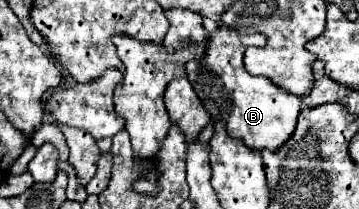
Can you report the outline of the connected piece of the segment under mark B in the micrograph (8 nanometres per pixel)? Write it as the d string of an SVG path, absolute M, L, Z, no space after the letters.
M205 19L203 27L209 31L209 43L199 65L187 65L187 79L193 85L197 97L203 101L211 119L223 119L227 125L227 133L233 139L243 141L253 151L271 151L275 153L291 133L295 131L297 117L301 111L301 101L297 95L287 93L281 87L275 87L267 77L253 77L243 67L243 53L249 45L263 47L265 37L261 33L255 35L239 35L233 29L227 29L221 21Z

